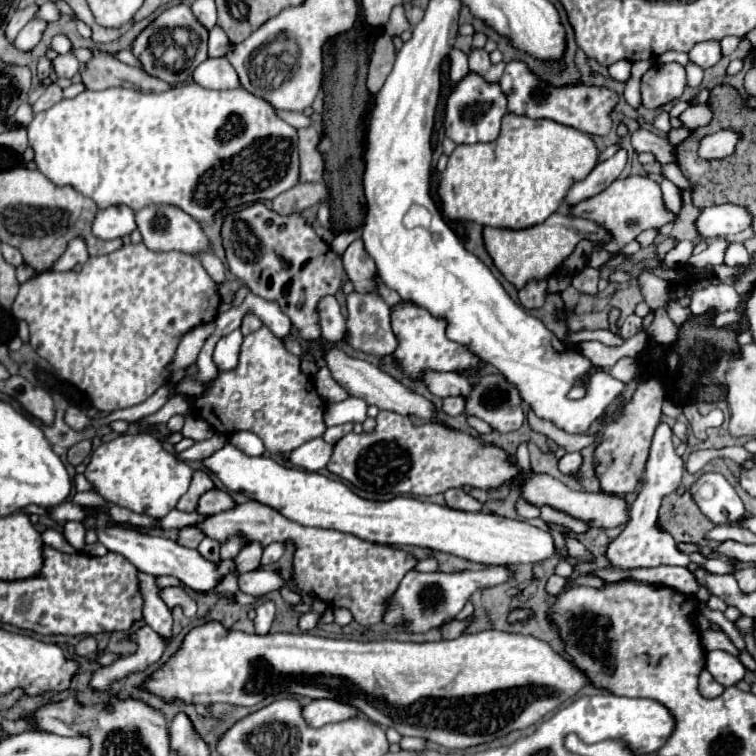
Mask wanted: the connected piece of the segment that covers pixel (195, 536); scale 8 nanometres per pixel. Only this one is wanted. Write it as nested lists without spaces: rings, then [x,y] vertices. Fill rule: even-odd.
[[[183,527],[183,529],[179,529],[177,543],[183,545],[183,547],[189,547],[189,549],[197,549],[201,539],[205,539],[205,533],[201,529],[197,529],[197,527]]]

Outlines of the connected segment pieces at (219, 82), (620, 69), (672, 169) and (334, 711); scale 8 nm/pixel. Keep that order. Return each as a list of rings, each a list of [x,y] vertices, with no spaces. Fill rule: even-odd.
[[[227,57],[203,61],[201,65],[195,67],[191,77],[195,83],[199,83],[201,87],[207,87],[207,89],[235,89],[241,85],[237,71],[227,61]]]
[[[617,61],[608,67],[608,72],[613,81],[625,83],[629,79],[629,73],[631,73],[631,63],[629,61]]]
[[[665,163],[665,165],[661,165],[661,173],[663,173],[663,177],[665,177],[665,179],[673,181],[679,189],[689,189],[689,191],[691,191],[689,181],[685,181],[683,173],[679,171],[679,167],[677,167],[675,163]]]
[[[311,701],[303,707],[303,719],[311,727],[323,727],[327,723],[337,723],[353,717],[357,709],[349,709],[349,705],[341,705],[339,701]]]

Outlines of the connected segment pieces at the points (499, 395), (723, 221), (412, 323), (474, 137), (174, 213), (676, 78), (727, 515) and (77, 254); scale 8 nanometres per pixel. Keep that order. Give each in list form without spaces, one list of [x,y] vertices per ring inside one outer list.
[[[499,373],[477,377],[465,401],[465,413],[489,423],[499,433],[517,431],[525,419],[517,387]]]
[[[713,205],[701,211],[697,219],[697,231],[705,239],[713,237],[727,237],[727,235],[737,235],[753,225],[753,217],[749,209],[741,205]]]
[[[403,303],[401,307],[393,309],[391,313],[393,313],[393,331],[397,333],[397,339],[399,339],[399,347],[393,353],[393,357],[399,361],[403,371],[413,375],[415,379],[421,379],[421,377],[417,377],[417,369],[457,369],[459,373],[471,373],[479,367],[479,359],[473,357],[473,353],[469,353],[469,349],[465,349],[463,345],[457,345],[445,337],[445,321],[437,321],[435,317],[429,317],[429,313],[425,313],[425,309],[417,307],[417,305],[409,305],[409,303]]]
[[[469,73],[449,95],[445,109],[445,133],[455,143],[487,143],[499,137],[501,119],[507,113],[505,95],[497,83],[487,83],[483,77]]]
[[[149,205],[135,213],[137,229],[143,235],[143,243],[153,251],[181,251],[181,253],[213,253],[211,241],[203,233],[201,225],[193,221],[185,211],[173,205]]]
[[[655,63],[641,81],[641,103],[647,109],[657,109],[681,97],[687,85],[685,67],[679,63]]]
[[[705,473],[691,487],[691,495],[701,511],[717,525],[733,525],[749,517],[743,501],[719,473]]]
[[[75,237],[69,241],[65,253],[61,255],[61,259],[55,263],[55,271],[71,271],[73,265],[77,263],[85,263],[87,261],[87,243],[83,237]]]

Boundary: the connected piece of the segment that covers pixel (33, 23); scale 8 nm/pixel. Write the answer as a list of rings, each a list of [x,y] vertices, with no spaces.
[[[31,19],[31,21],[21,29],[21,33],[17,35],[15,47],[21,49],[21,51],[33,49],[33,47],[41,41],[41,35],[43,35],[45,27],[47,27],[47,21],[43,21],[43,19]]]

